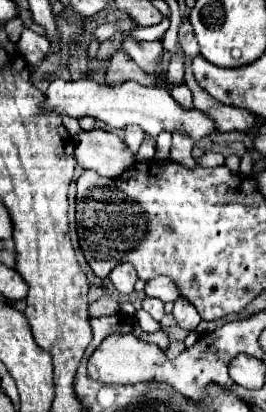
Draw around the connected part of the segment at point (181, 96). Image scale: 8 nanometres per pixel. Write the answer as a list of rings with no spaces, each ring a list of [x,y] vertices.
[[[179,85],[179,87],[171,89],[170,94],[179,103],[179,107],[193,109],[193,97],[191,97],[191,91],[189,91],[187,85]]]

